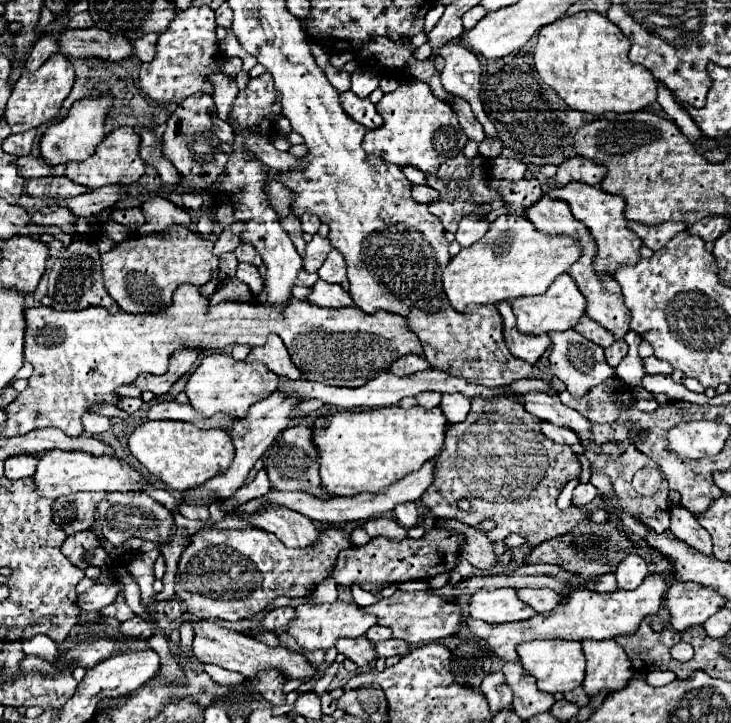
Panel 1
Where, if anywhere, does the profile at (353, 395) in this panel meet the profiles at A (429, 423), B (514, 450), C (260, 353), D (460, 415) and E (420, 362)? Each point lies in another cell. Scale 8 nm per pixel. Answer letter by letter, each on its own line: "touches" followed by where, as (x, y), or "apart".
A: touches (382, 406)
B: touches (484, 397)
C: touches (289, 377)
D: touches (457, 392)
E: touches (409, 374)

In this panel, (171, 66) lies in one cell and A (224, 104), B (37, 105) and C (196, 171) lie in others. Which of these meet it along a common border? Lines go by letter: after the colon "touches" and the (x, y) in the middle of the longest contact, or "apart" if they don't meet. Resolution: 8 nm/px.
A: touches (209, 82)
B: apart
C: touches (192, 95)

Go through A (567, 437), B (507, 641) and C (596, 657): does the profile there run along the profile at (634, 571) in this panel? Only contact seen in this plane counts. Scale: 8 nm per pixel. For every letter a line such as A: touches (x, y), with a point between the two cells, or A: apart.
A: apart
B: touches (636, 587)
C: apart

